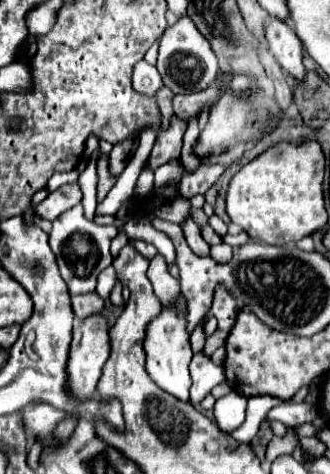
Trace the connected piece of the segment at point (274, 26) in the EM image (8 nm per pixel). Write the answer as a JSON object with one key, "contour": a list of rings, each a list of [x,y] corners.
{"contour":[[[271,20],[265,30],[267,46],[271,54],[281,64],[283,72],[295,78],[297,82],[305,80],[305,66],[303,66],[303,44],[299,42],[297,34],[287,22]]]}

